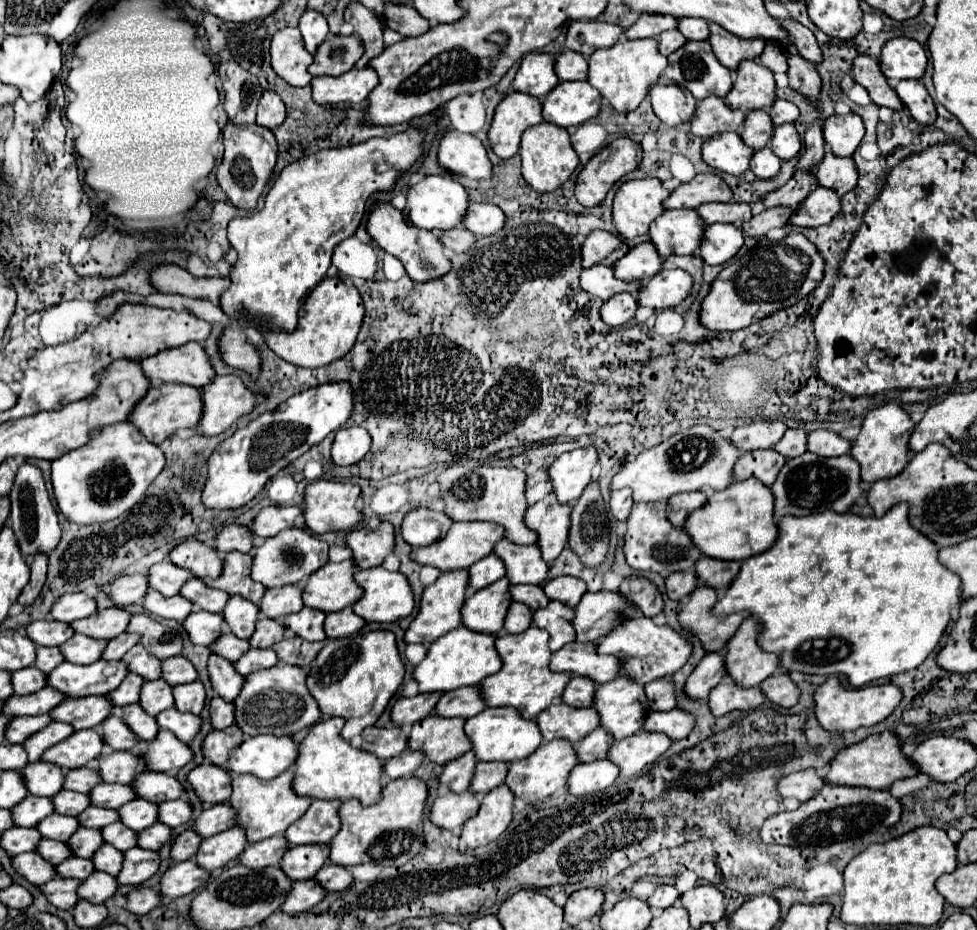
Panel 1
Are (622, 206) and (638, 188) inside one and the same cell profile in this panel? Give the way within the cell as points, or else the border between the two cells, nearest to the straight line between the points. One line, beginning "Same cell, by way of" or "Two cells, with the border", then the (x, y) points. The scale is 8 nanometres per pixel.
Same cell, by way of (631, 198)

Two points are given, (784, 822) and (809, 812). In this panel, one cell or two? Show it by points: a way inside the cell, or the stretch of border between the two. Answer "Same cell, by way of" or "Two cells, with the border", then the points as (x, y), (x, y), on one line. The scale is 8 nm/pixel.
Same cell, by way of (794, 816)

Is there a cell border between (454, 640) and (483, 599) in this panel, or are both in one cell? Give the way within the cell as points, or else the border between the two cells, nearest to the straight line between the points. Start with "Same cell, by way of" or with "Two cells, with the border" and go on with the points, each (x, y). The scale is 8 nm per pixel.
Two cells, with the border (463, 626), (468, 627), (473, 631), (478, 631), (479, 633), (490, 633), (499, 635)

